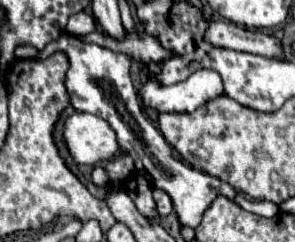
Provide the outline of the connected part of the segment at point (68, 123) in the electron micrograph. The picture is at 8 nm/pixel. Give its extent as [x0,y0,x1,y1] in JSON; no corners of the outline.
[63,113,119,165]

